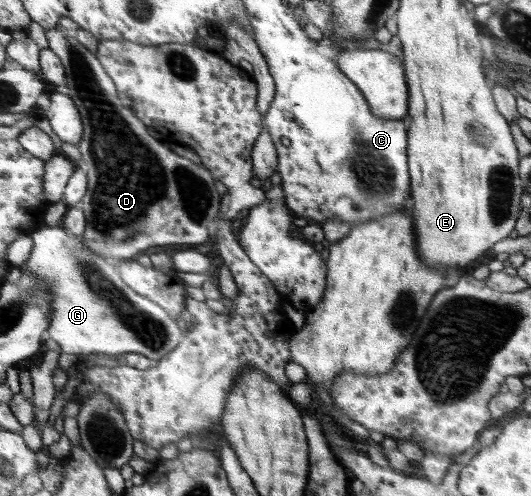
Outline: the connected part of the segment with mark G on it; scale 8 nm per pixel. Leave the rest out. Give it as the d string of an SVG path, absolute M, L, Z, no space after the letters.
M61 224L56 227L43 227L32 235L35 245L31 256L21 267L22 271L31 270L42 282L48 285L48 290L54 297L52 324L48 337L60 344L63 353L145 353L147 357L161 359L174 351L185 336L174 318L170 316L156 301L137 293L117 273L117 267L107 263L107 257L95 253L86 246L85 237L73 233Z

